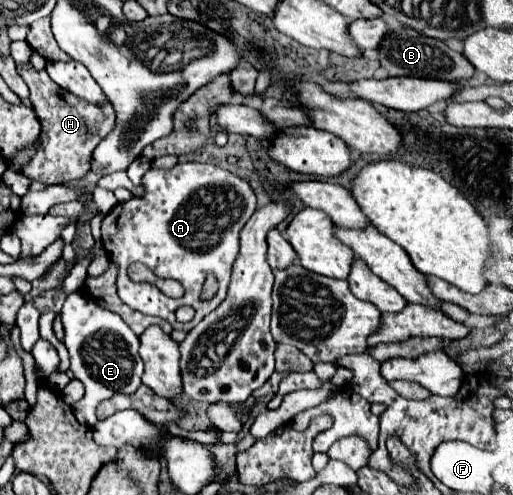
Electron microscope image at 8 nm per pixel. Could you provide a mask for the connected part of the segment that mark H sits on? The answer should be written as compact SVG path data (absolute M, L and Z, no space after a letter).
M31 64L17 66L17 72L31 90L29 100L35 106L35 114L43 126L37 152L21 172L27 178L39 180L43 184L61 184L85 178L85 174L91 170L91 154L95 146L113 128L113 108L109 104L97 106L79 96L73 96L71 92L57 86L45 70L35 70Z

